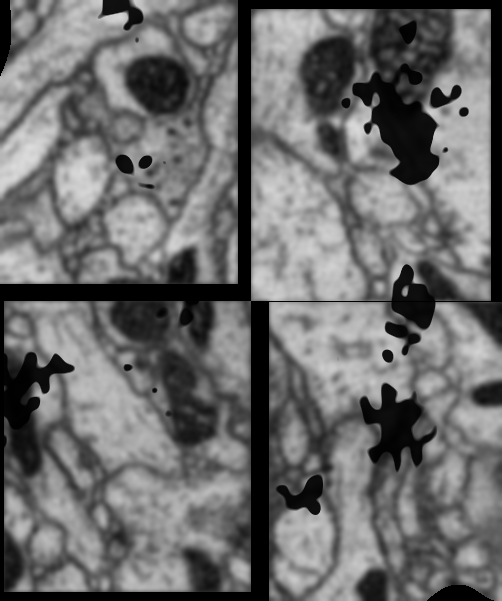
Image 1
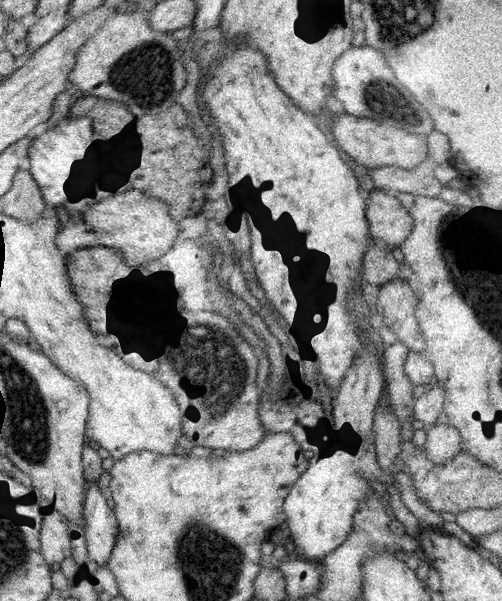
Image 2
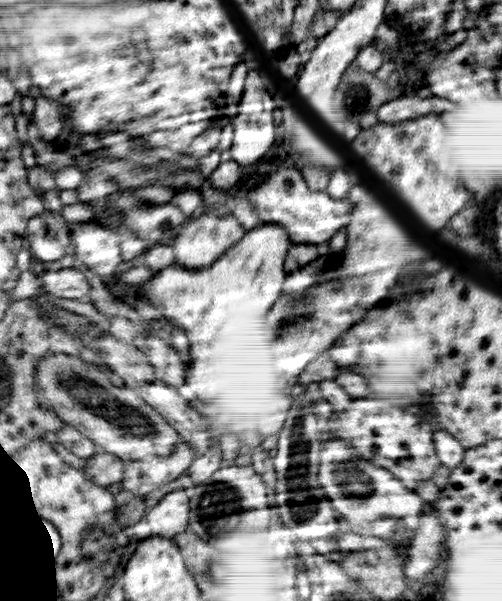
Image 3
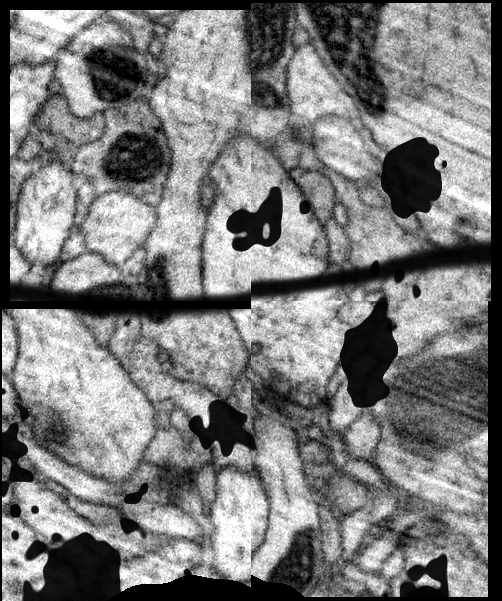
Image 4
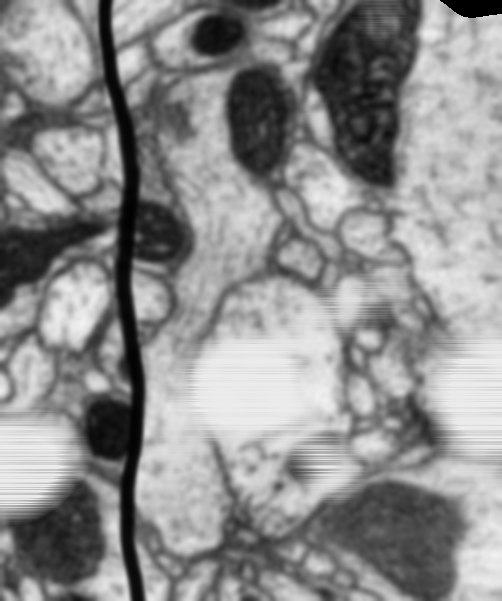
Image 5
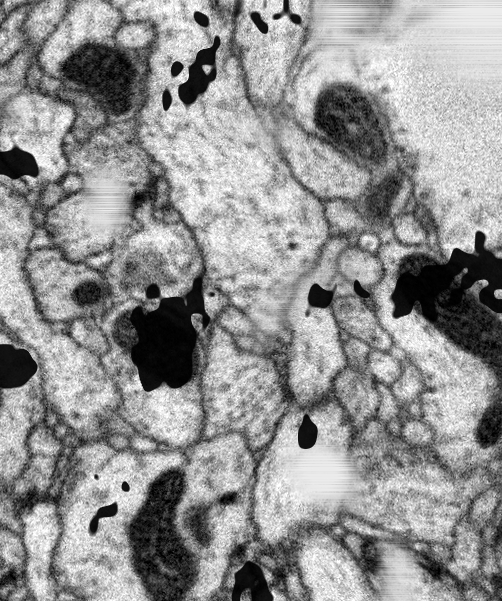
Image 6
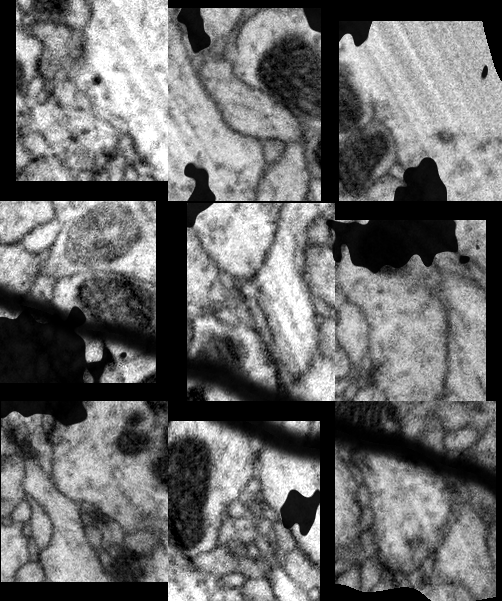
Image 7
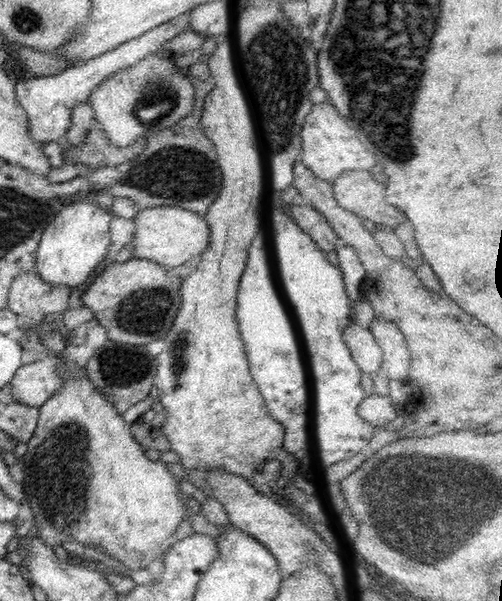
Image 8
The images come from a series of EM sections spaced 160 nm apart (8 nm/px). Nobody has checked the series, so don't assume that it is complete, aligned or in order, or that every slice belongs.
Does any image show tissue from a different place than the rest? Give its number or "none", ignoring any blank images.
3

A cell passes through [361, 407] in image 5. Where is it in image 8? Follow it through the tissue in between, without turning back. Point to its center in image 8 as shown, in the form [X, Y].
[366, 354]

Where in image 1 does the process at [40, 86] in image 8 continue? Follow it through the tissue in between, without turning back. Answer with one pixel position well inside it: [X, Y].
[27, 147]

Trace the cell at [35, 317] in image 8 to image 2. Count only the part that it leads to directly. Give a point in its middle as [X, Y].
[22, 203]

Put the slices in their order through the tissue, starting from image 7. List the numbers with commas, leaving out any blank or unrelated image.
7, 6, 2, 1, 4, 8, 5

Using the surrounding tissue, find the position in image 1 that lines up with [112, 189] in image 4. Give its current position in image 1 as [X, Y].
[149, 193]

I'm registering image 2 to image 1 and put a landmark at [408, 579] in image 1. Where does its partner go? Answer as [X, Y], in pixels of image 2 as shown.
[411, 556]

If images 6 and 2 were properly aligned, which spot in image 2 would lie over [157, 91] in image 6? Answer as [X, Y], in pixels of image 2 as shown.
[184, 74]

